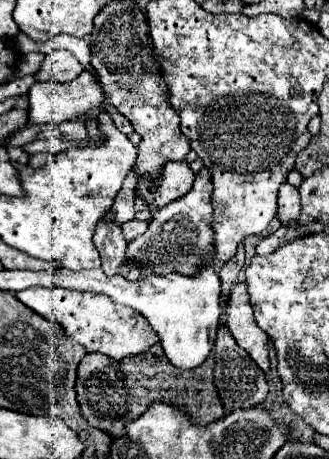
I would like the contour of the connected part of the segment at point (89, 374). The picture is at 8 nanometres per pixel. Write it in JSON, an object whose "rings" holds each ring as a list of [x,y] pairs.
{"rings":[[[153,344],[137,356],[125,356],[123,360],[113,360],[101,352],[91,352],[79,362],[75,390],[85,420],[93,428],[107,432],[109,436],[125,434],[125,422],[141,416],[147,406],[157,400],[183,408],[191,414],[193,422],[205,426],[225,414],[217,388],[213,384],[213,368],[215,358],[213,354],[209,354],[207,362],[185,372],[169,362],[159,344]]]}

